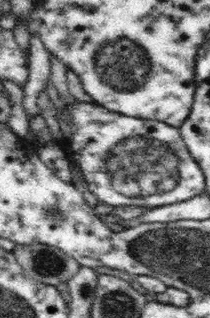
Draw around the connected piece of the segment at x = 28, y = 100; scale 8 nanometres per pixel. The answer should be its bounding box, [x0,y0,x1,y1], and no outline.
[23,33,51,118]

